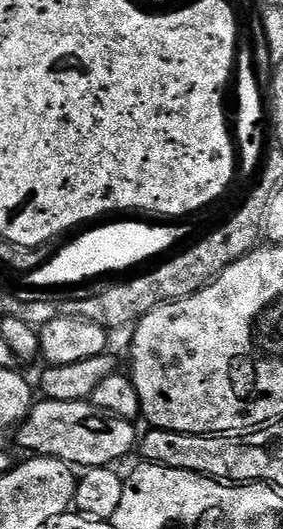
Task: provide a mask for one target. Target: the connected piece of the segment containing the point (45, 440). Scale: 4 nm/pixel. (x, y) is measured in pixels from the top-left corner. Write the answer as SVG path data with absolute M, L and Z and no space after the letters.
M39 399L32 404L31 412L26 421L18 426L19 445L23 449L32 449L32 454L40 457L55 457L58 461L63 461L66 465L80 467L84 470L101 469L114 466L114 461L119 461L122 457L127 457L137 449L136 426L124 419L124 417L112 417L92 405L90 400L85 401L48 401Z

